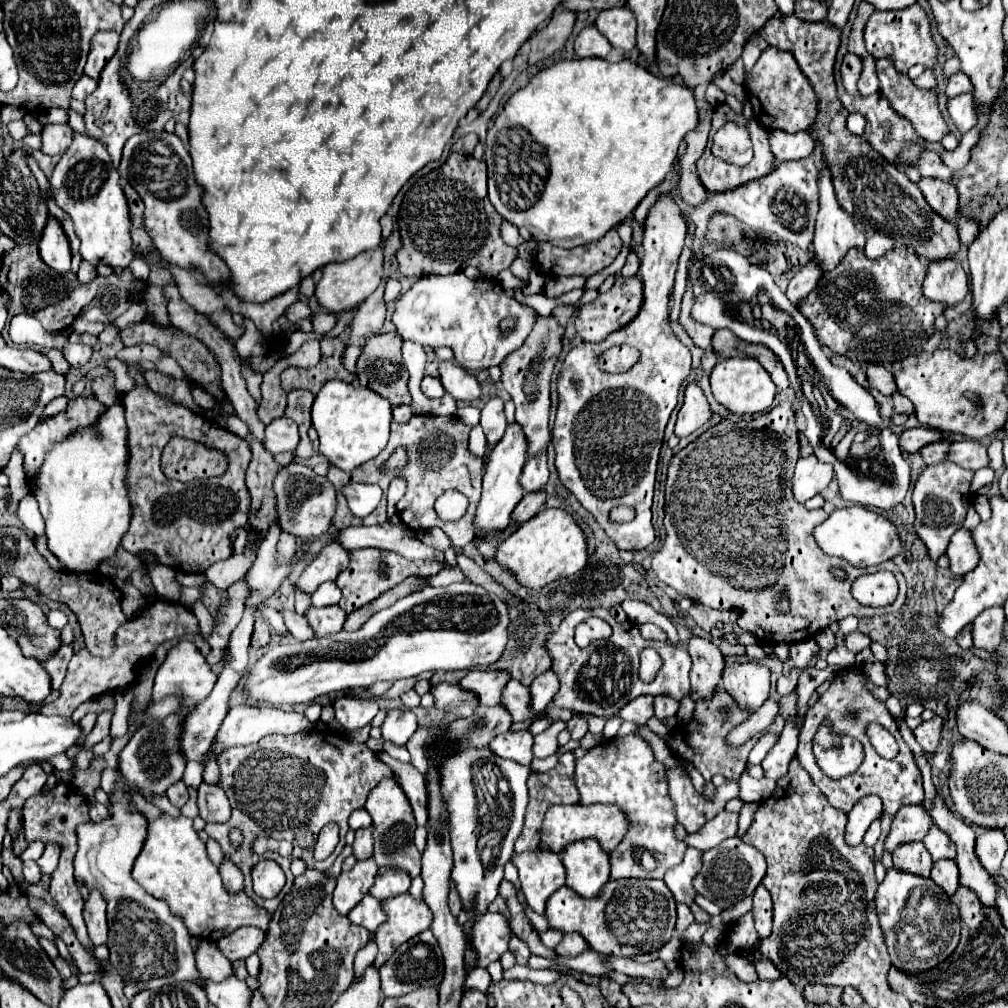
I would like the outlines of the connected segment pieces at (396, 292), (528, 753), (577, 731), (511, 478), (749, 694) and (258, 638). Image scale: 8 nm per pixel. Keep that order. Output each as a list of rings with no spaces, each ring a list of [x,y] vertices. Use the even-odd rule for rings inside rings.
[[[388,278],[385,284],[384,300],[386,302],[395,301],[400,297],[401,284],[393,278]]]
[[[528,728],[518,732],[502,732],[500,736],[494,736],[490,742],[492,752],[496,752],[500,758],[516,760],[518,764],[530,764],[532,762],[532,734]]]
[[[574,716],[574,718],[566,724],[566,728],[570,730],[572,740],[574,740],[574,742],[580,742],[580,740],[584,738],[584,734],[588,732],[588,722],[586,722],[584,716]]]
[[[512,422],[506,428],[504,438],[494,446],[486,474],[484,474],[484,484],[482,484],[482,500],[478,504],[478,512],[476,512],[476,530],[486,530],[486,532],[494,532],[494,530],[502,530],[510,524],[510,516],[518,504],[518,500],[522,500],[524,496],[524,488],[520,488],[520,472],[524,468],[528,456],[528,444],[524,440],[524,432],[520,432],[520,424]]]
[[[726,662],[722,686],[742,708],[754,712],[768,698],[770,672],[758,662]]]
[[[258,618],[256,624],[254,624],[252,646],[254,646],[254,648],[262,648],[262,646],[268,644],[268,640],[270,640],[270,628],[268,628],[268,624],[266,624],[262,618]],[[258,642],[260,642],[260,644],[258,644]]]

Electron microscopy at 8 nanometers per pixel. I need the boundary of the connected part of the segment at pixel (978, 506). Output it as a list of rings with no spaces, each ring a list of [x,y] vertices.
[[[977,496],[974,500],[974,508],[982,521],[986,521],[992,514],[991,506],[987,496]]]

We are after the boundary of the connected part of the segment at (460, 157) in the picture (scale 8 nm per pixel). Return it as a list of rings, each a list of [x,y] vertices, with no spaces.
[[[452,152],[448,160],[438,168],[422,176],[406,194],[398,212],[398,230],[402,238],[402,248],[396,254],[400,272],[404,276],[424,276],[424,274],[454,274],[462,272],[466,266],[476,266],[482,274],[496,276],[500,270],[510,268],[518,250],[504,244],[500,238],[502,216],[492,208],[486,194],[486,164],[464,152]]]

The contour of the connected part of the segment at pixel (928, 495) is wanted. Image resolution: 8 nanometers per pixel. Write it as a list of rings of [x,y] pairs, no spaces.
[[[952,462],[928,466],[918,476],[918,482],[912,492],[912,500],[914,500],[914,508],[916,508],[914,530],[924,540],[928,554],[934,562],[938,560],[938,556],[942,556],[946,552],[950,536],[960,528],[960,524],[966,518],[966,510],[972,504],[972,494],[970,494],[972,476],[974,476],[974,472],[968,472],[966,468],[960,468]]]

